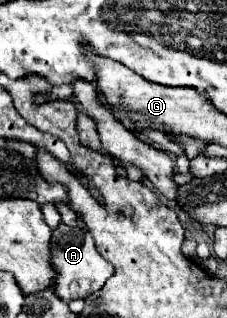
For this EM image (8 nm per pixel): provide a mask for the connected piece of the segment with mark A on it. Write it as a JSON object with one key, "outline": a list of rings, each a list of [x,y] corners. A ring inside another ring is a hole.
{"outline":[[[58,224],[52,232],[52,244],[50,244],[50,262],[56,270],[56,282],[54,282],[54,292],[58,298],[64,302],[70,302],[74,298],[86,298],[100,290],[108,276],[112,274],[112,266],[98,254],[92,236],[80,228],[80,226],[66,226]]]}

